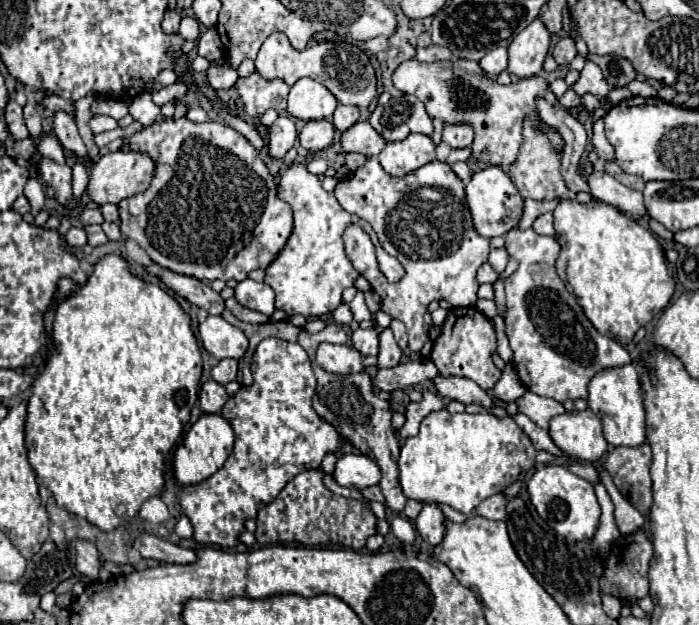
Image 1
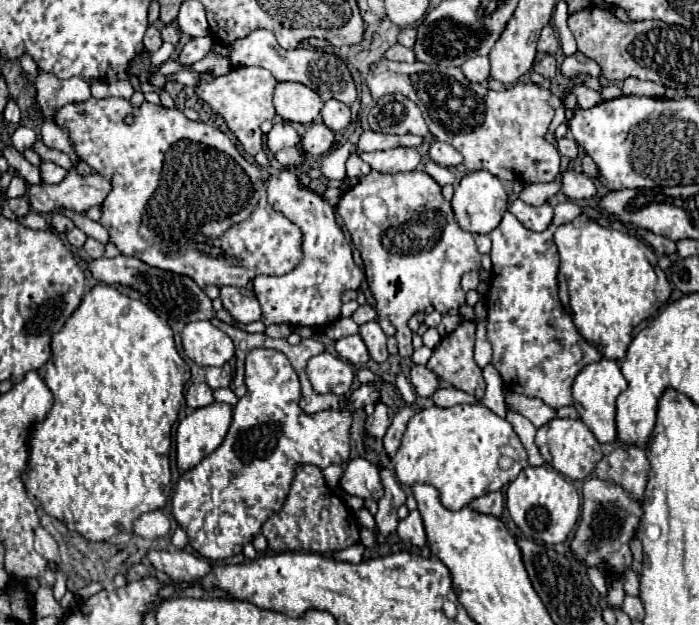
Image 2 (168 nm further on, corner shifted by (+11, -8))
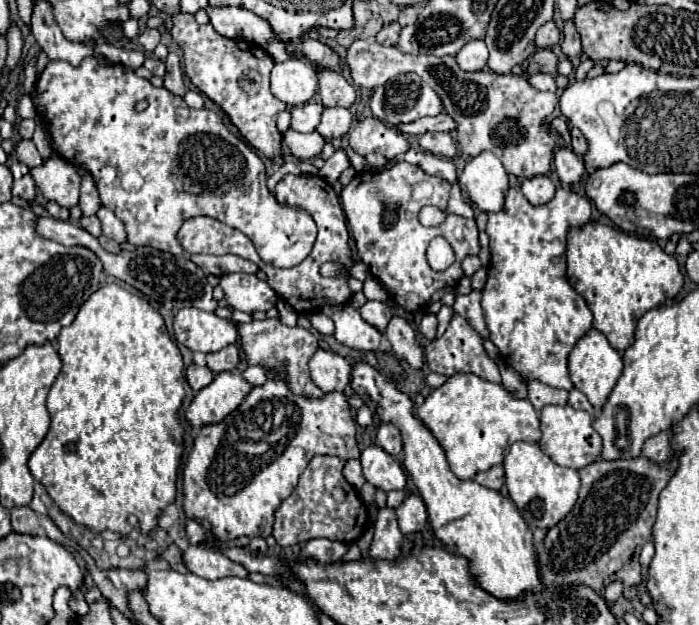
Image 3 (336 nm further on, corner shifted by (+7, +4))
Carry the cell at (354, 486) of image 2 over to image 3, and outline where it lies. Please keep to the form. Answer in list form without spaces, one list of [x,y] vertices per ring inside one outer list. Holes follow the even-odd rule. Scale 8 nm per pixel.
[[[369,446],[361,452],[361,466],[363,476],[367,482],[371,482],[375,488],[381,488],[385,492],[391,490],[403,490],[405,488],[405,474],[399,466],[399,462],[387,454],[379,446]]]

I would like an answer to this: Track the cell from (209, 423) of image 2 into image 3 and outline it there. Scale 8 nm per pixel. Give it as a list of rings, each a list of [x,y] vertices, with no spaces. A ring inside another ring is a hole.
[[[221,372],[193,398],[185,412],[185,420],[193,428],[219,424],[245,400],[249,390],[251,386],[239,372]]]

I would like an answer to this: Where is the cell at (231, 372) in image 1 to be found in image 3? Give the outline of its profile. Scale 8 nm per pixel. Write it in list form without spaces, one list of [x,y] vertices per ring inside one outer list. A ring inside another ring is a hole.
[[[235,344],[223,348],[221,352],[213,352],[213,354],[207,354],[207,366],[213,370],[213,372],[233,372],[239,364],[239,350]]]

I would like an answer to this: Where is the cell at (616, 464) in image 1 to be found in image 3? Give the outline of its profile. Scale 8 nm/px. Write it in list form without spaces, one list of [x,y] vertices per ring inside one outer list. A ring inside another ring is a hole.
[[[659,432],[655,436],[651,436],[643,450],[641,450],[641,456],[655,462],[655,464],[663,464],[669,460],[671,456],[671,448],[669,448],[669,438],[671,438],[671,432]]]

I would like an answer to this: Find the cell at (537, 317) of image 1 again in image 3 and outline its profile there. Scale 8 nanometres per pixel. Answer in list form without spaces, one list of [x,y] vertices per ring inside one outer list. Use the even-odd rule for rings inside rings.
[[[511,188],[505,206],[489,214],[487,234],[491,240],[489,278],[483,288],[483,310],[491,342],[499,348],[507,366],[517,370],[525,380],[539,380],[547,386],[573,390],[567,358],[575,344],[593,328],[593,314],[585,300],[571,288],[565,274],[565,236],[571,226],[581,226],[591,218],[591,202],[573,190],[559,188],[555,198],[543,206],[531,206],[519,188]]]

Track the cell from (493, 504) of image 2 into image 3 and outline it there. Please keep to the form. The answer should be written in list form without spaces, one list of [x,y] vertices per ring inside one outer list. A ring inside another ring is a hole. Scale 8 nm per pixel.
[[[493,466],[489,472],[479,472],[475,476],[475,482],[491,488],[491,490],[501,490],[505,484],[505,474],[503,474],[503,466]]]

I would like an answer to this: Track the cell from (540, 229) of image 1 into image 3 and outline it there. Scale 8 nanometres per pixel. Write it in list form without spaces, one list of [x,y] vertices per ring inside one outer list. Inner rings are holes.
[[[533,176],[523,180],[521,192],[533,206],[543,206],[555,196],[555,184],[547,176]]]

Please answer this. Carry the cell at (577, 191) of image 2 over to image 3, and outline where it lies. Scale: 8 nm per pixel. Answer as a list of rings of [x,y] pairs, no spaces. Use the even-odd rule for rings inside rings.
[[[559,148],[555,152],[555,172],[563,184],[579,184],[585,178],[585,164],[571,148]]]

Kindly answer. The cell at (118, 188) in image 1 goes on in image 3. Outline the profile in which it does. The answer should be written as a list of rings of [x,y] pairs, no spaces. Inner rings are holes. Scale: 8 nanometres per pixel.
[[[49,158],[43,166],[31,168],[31,176],[37,184],[37,190],[47,198],[65,208],[73,208],[79,202],[81,176],[73,164],[57,158]]]

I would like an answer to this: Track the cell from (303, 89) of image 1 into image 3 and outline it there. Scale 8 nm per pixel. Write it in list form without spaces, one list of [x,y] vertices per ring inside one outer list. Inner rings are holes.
[[[285,60],[273,66],[271,92],[287,106],[307,104],[317,94],[317,72],[305,60]]]

